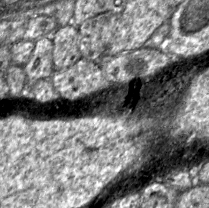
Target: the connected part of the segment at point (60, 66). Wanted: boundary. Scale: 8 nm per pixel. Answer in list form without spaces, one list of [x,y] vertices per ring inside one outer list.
[[[71,23],[59,27],[51,37],[53,40],[54,71],[66,70],[82,59],[77,25]]]

